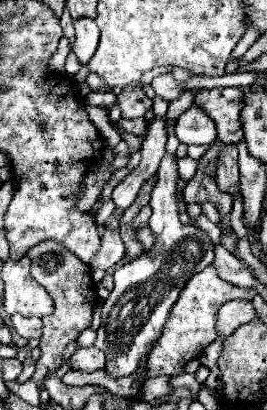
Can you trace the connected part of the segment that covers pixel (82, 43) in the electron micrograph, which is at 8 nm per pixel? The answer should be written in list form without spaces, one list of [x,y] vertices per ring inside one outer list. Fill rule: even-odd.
[[[78,18],[74,22],[74,28],[76,28],[76,40],[74,40],[72,52],[78,56],[80,64],[88,64],[88,60],[96,52],[100,30],[92,18]]]

